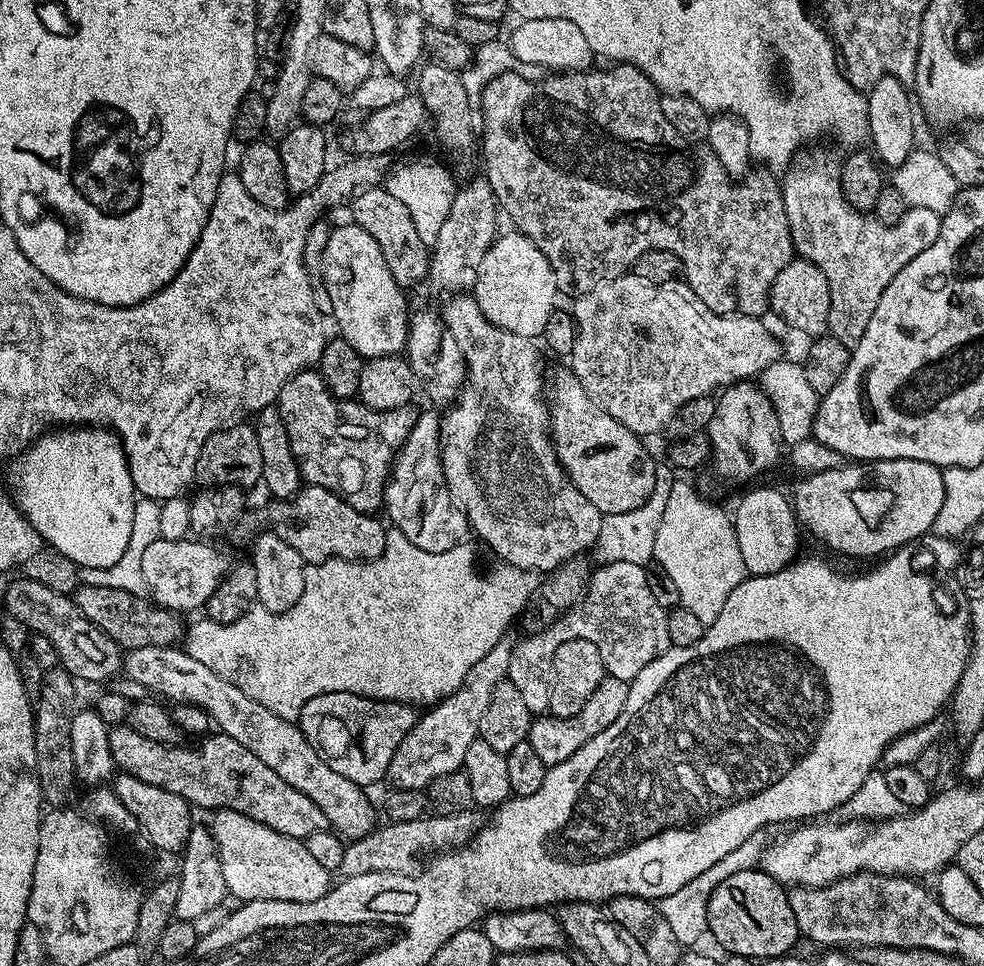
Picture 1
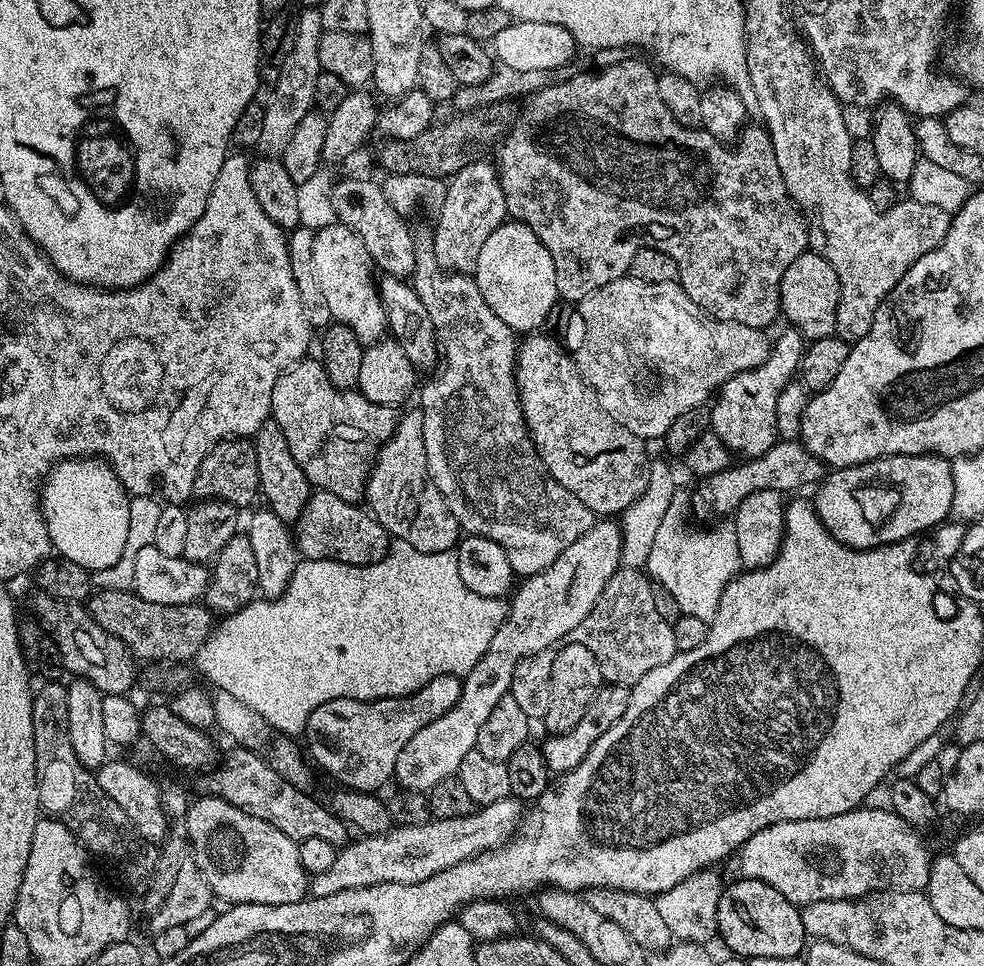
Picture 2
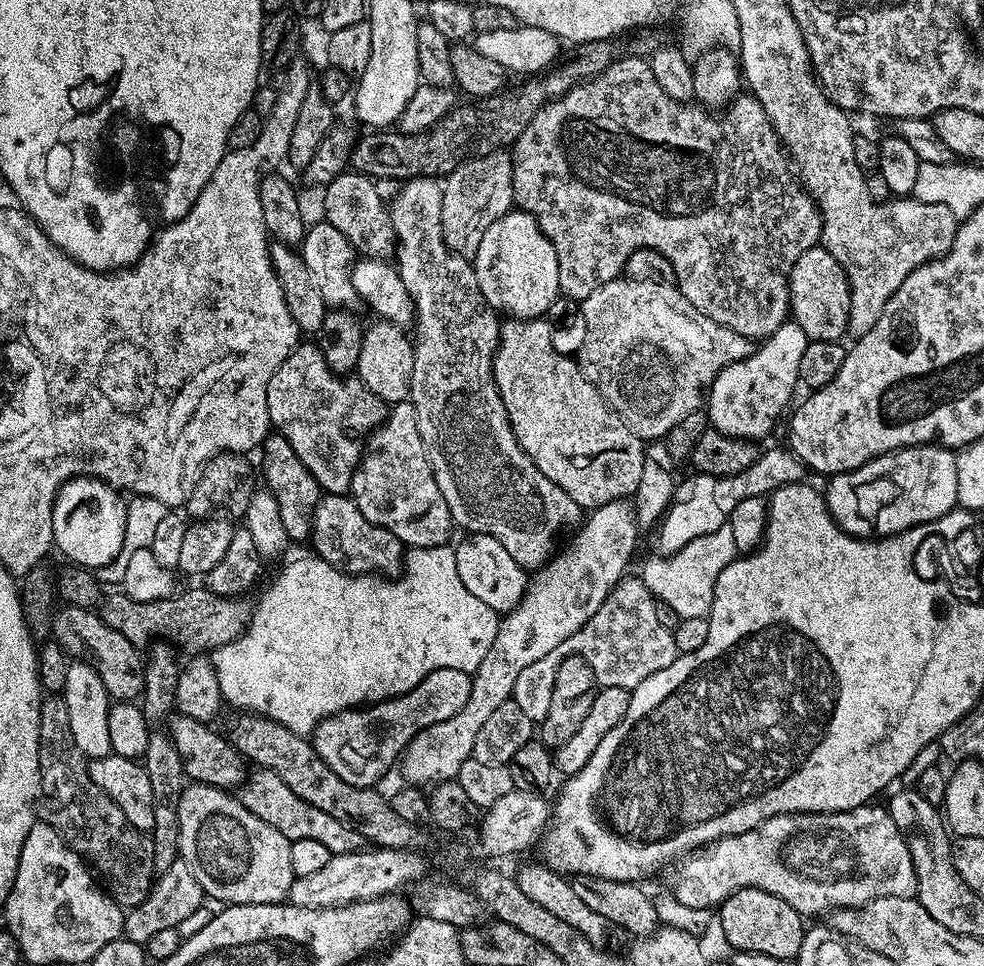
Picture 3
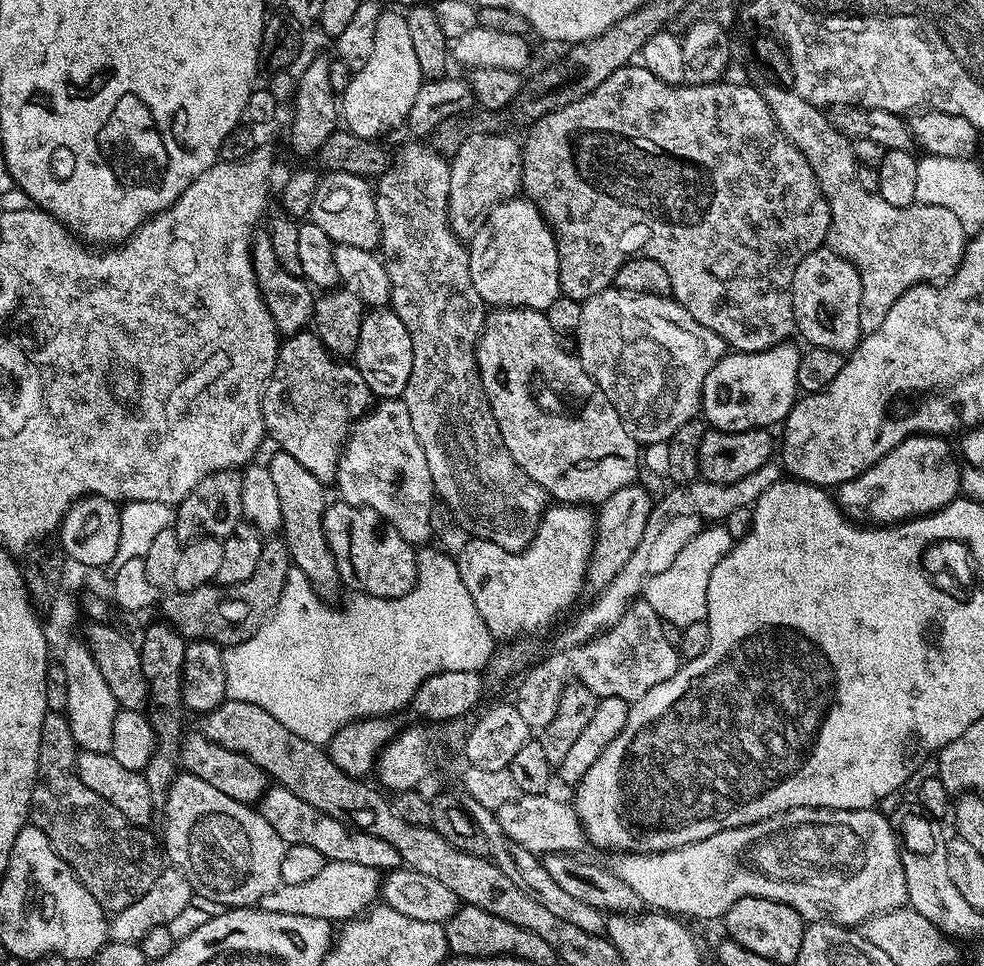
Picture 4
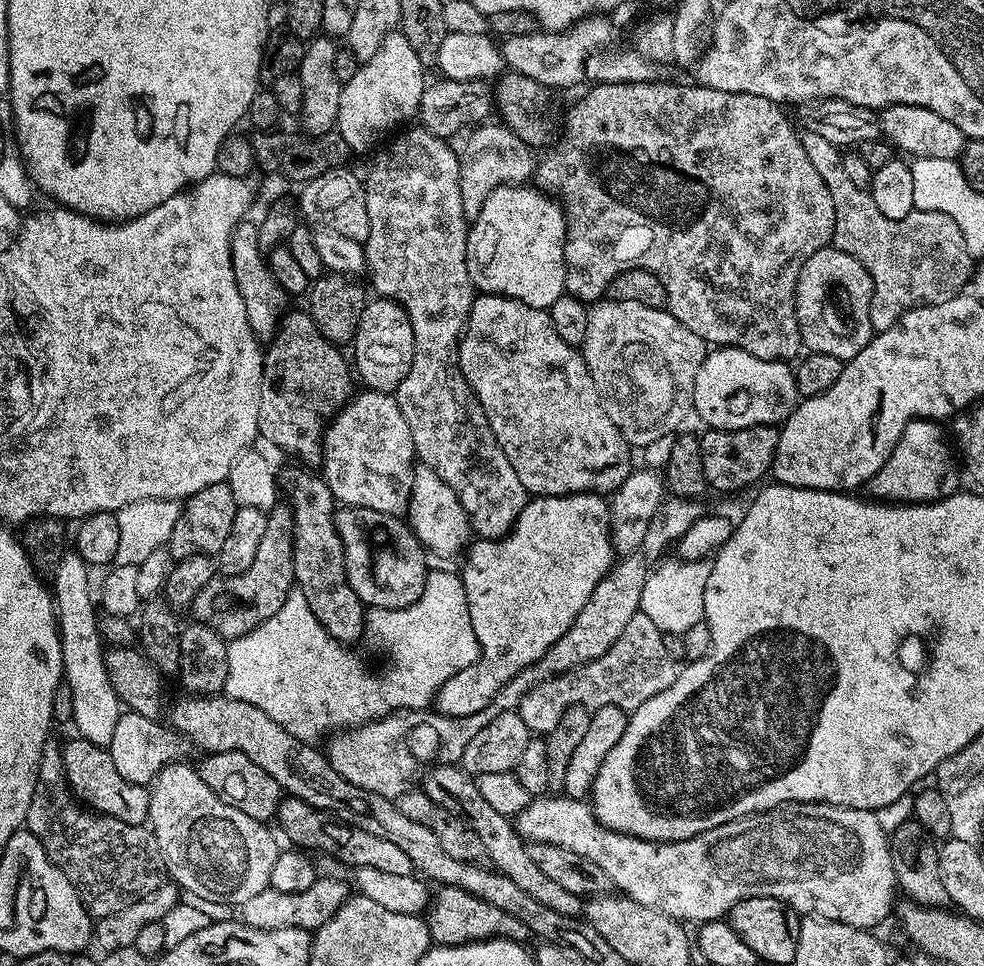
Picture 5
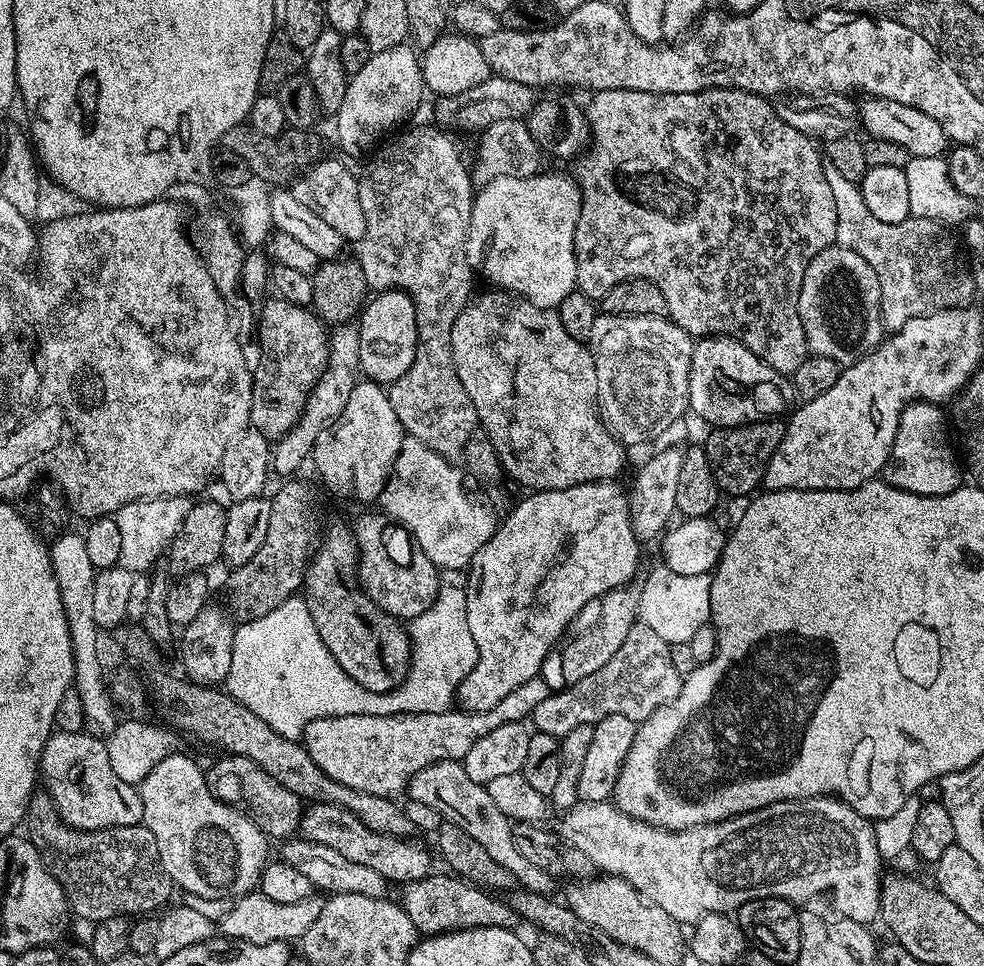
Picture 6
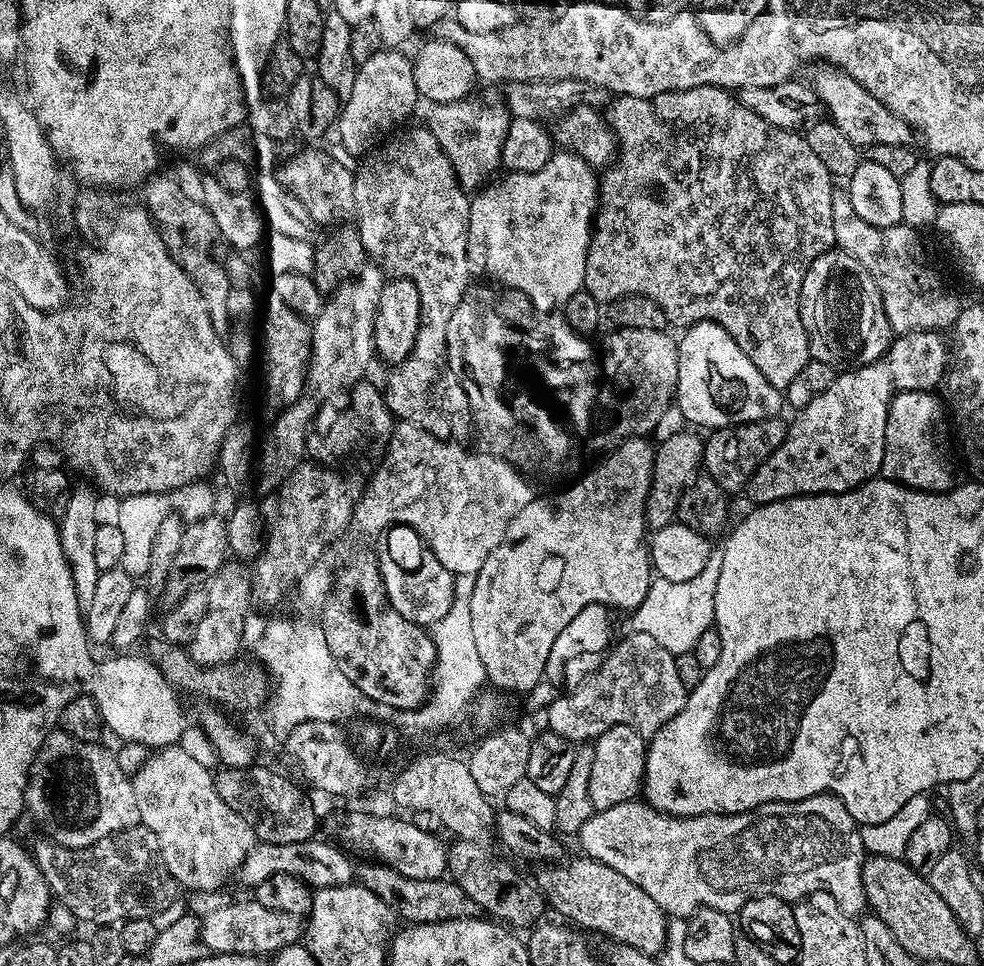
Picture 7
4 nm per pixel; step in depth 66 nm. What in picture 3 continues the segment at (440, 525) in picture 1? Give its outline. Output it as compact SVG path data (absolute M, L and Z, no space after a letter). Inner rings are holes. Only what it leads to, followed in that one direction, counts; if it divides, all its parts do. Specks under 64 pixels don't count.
M399 400L391 405L386 419L367 437L361 462L352 476L350 498L370 522L390 530L390 534L397 536L408 548L437 548L439 544L449 543L448 535L454 532L452 515L446 506L446 498L442 498L438 490L438 482L434 482L432 477L432 467L418 434L416 415L408 400Z

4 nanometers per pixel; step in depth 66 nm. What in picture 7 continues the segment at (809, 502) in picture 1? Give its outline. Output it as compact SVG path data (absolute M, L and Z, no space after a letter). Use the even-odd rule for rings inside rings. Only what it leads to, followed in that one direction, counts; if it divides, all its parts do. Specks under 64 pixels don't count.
M932 390L899 392L892 400L884 439L884 457L879 471L883 479L917 488L920 492L949 492L957 487L956 464L952 461L952 444L948 441L950 420L945 405L942 400L940 405L936 394Z

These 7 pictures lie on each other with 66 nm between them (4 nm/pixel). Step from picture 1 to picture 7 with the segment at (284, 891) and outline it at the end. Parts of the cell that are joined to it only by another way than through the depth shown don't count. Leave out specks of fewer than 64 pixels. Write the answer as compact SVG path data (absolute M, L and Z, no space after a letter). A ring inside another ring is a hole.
M173 746L153 751L144 765L131 777L134 786L134 798L138 802L140 824L149 828L158 838L166 870L171 874L181 889L193 888L196 892L212 892L220 888L228 879L235 877L240 870L240 863L257 843L253 825L247 824L222 798L218 798L214 787L214 776L196 756L191 756L183 746Z

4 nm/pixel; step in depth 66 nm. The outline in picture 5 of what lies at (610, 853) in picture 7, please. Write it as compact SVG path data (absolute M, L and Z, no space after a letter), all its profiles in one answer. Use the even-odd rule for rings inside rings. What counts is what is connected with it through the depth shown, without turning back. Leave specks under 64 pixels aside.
M548 794L543 798L534 798L526 810L514 817L514 823L525 841L562 846L566 850L574 850L574 854L582 854L582 858L590 858L590 862L595 862L601 870L610 874L613 889L629 896L644 908L658 910L681 922L718 920L727 917L740 900L769 896L789 904L801 914L824 916L827 920L872 930L891 912L893 915L897 903L897 861L892 860L892 852L888 849L889 833L884 832L879 825L875 812L861 808L843 808L840 804L823 802L795 803L774 808L771 812L757 812L754 816L726 822L694 838L654 842L610 830L596 817L591 803L563 794Z

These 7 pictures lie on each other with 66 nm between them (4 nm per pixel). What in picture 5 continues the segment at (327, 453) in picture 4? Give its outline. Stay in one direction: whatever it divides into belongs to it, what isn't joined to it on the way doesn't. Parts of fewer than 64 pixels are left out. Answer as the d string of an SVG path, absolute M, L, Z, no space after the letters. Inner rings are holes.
M307 311L290 312L279 321L278 331L264 352L258 433L274 447L305 460L300 461L305 465L319 465L324 454L326 421L353 395L354 376L349 361L347 364L340 353L343 351L323 336Z

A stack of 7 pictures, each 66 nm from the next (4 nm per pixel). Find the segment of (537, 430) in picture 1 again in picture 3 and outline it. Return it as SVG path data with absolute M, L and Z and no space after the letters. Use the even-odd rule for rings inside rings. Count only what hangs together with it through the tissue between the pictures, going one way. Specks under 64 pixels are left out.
M414 176L411 180L403 181L397 187L396 195L392 197L388 210L394 226L394 234L396 235L394 260L400 270L402 286L406 288L409 298L412 299L414 329L416 328L416 336L414 332L414 370L412 371L410 390L408 391L410 403L418 422L418 434L422 438L428 461L432 467L432 477L434 482L438 482L438 490L442 494L442 498L446 498L446 506L452 515L453 525L457 529L465 528L463 531L468 534L486 534L490 538L498 538L498 542L502 542L502 547L506 549L506 554L510 554L510 558L514 558L514 562L518 562L525 570L536 570L553 555L552 547L556 544L556 535L563 528L570 527L571 524L576 526L581 523L582 509L578 506L578 502L574 502L574 498L570 498L570 494L566 494L566 490L562 490L562 486L550 482L550 478L546 478L546 474L542 474L542 470L538 470L536 463L530 459L525 459L522 446L514 438L514 430L508 421L506 406L502 402L500 391L492 377L492 358L496 355L496 348L500 344L500 325L502 320L496 309L491 308L486 302L486 298L478 286L473 261L467 256L460 256L456 252L451 252L442 238L443 193L444 190L439 179L431 176Z

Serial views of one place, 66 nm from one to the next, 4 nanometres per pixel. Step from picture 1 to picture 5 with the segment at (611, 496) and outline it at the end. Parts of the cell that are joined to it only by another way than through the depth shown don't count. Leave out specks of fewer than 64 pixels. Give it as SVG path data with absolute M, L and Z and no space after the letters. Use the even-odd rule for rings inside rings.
M477 295L472 302L468 322L464 326L464 335L460 338L459 354L460 369L466 382L480 400L482 410L490 422L490 430L494 430L494 438L498 438L498 446L502 446L506 458L510 458L510 466L514 466L514 474L518 474L518 482L522 482L524 489L533 497L569 496L575 492L611 494L618 486L622 486L622 482L626 482L628 475L634 471L633 449L626 437L620 433L615 422L610 419L607 410L604 409L604 401L600 398L600 391L596 389L596 383L586 366L583 355L566 342L562 342L562 337L558 335L558 330L554 330L554 322L550 322L545 309L526 306L526 302L518 302L509 296Z

